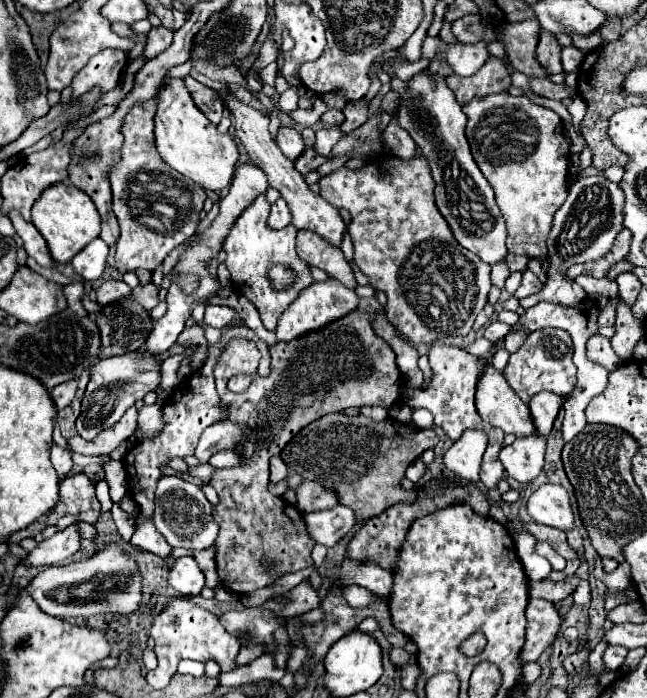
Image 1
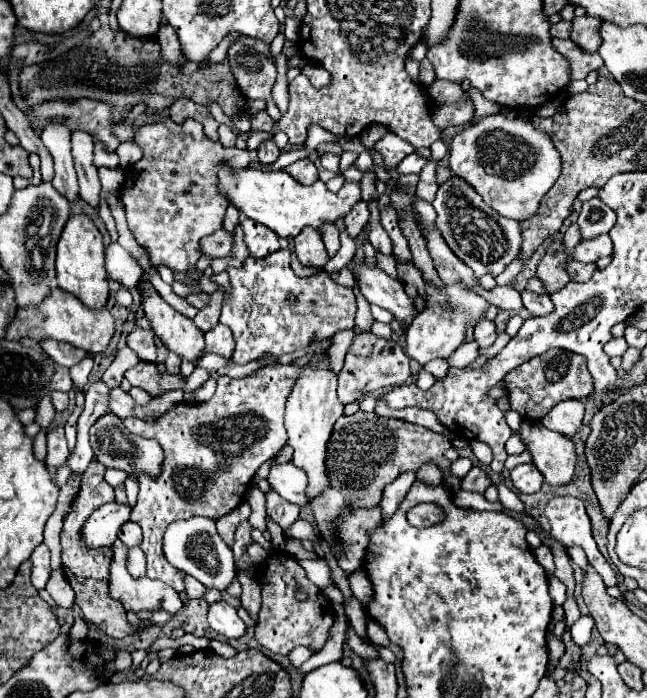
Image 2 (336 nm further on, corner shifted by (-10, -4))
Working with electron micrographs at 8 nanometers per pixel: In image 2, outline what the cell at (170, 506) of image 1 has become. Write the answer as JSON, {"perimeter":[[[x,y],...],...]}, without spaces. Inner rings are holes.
{"perimeter":[[[196,515],[190,519],[174,521],[164,533],[164,555],[176,569],[196,577],[206,587],[214,587],[218,591],[224,591],[236,575],[232,549],[224,543],[220,533],[216,531],[216,521],[210,517]]]}

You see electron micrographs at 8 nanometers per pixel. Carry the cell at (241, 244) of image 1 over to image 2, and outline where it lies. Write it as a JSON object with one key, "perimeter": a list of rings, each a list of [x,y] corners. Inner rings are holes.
{"perimeter":[[[280,249],[272,253],[270,257],[248,257],[242,267],[228,267],[226,269],[230,275],[230,285],[232,285],[232,297],[226,297],[222,303],[222,313],[220,313],[220,323],[228,325],[234,333],[236,339],[236,349],[232,355],[232,361],[238,365],[246,365],[260,357],[262,353],[272,353],[272,355],[284,355],[292,353],[296,349],[302,349],[310,345],[312,337],[328,339],[336,331],[342,329],[352,329],[354,327],[354,315],[356,315],[356,295],[352,289],[338,285],[326,271],[318,271],[312,277],[298,277],[292,267],[290,267],[290,249]],[[288,295],[296,297],[296,305],[290,305],[286,301]]]}

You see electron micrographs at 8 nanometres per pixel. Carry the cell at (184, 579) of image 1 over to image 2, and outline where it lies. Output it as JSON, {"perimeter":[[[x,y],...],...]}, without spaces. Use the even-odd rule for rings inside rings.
{"perimeter":[[[216,601],[208,607],[208,623],[212,631],[224,635],[226,639],[238,639],[244,635],[244,621],[238,617],[236,609],[226,601]]]}

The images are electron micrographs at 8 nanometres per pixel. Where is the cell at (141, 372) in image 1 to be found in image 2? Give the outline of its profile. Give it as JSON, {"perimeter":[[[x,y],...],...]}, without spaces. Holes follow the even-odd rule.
{"perimeter":[[[106,413],[102,415],[90,429],[90,445],[94,449],[96,459],[104,465],[104,467],[114,467],[114,469],[122,469],[128,475],[138,475],[138,473],[148,473],[152,477],[156,477],[156,473],[160,473],[160,465],[162,465],[162,451],[160,445],[152,439],[144,439],[138,435],[132,435],[122,419],[114,413]]]}

